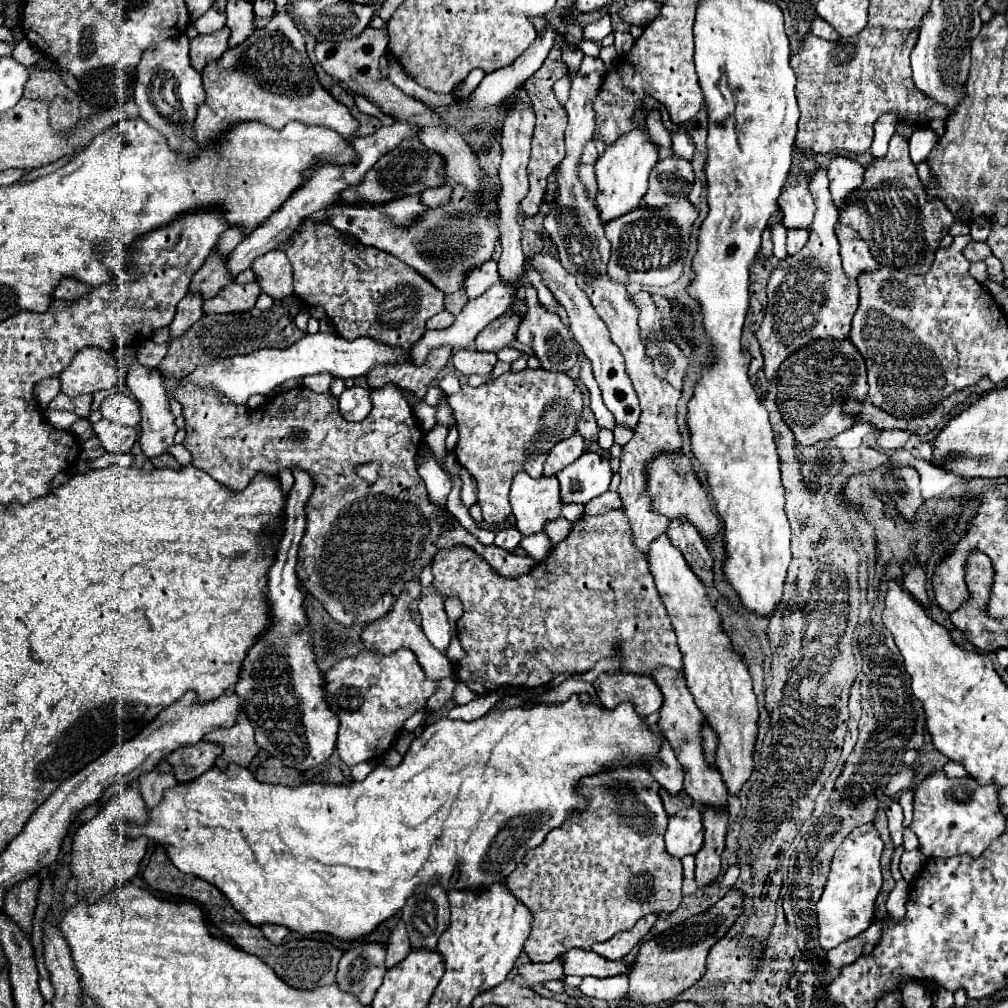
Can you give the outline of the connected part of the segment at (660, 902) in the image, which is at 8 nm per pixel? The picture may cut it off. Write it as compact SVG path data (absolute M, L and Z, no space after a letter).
M617 765L617 769L605 769L605 773L597 773L597 777L585 777L585 781L577 785L577 793L589 801L585 811L569 813L569 821L565 821L565 825L553 829L541 845L529 849L521 865L517 865L517 869L507 877L507 885L511 893L533 911L533 929L525 941L525 953L533 963L549 963L563 953L559 959L561 965L565 965L565 975L611 977L627 973L627 963L623 959L609 961L585 949L591 949L597 941L607 941L609 937L631 929L643 915L675 911L683 897L683 865L681 859L675 859L665 849L663 835L669 815L663 815L659 783L645 767Z

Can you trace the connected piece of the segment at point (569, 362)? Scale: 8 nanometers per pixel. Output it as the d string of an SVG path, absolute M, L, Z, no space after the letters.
M525 285L525 305L527 305L527 313L521 321L517 339L533 349L533 353L541 361L541 367L547 369L547 371L563 373L563 371L569 371L571 367L575 367L577 361L579 361L579 347L575 347L573 335L563 325L559 315L543 309L543 305L537 299L537 291L533 289L533 285Z

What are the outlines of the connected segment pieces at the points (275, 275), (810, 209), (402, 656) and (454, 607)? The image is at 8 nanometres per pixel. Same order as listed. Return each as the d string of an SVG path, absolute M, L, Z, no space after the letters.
M283 249L257 257L251 265L263 293L273 299L285 299L293 293L293 271Z
M803 157L803 179L799 183L785 183L785 189L777 203L785 215L783 225L787 229L811 229L817 207L813 205L813 197L807 187L807 175L815 167L815 161Z
M399 649L393 655L377 657L377 653L359 653L339 661L325 675L327 703L337 713L339 725L339 757L353 767L363 761L379 759L393 743L395 735L403 731L405 721L427 705L427 699L437 689L421 671L415 655L409 649Z
M445 599L445 613L447 613L447 617L449 617L449 625L453 625L453 637L457 635L457 621L459 621L459 617L461 617L461 613L463 613L463 607L461 607L461 603L459 603L459 599Z

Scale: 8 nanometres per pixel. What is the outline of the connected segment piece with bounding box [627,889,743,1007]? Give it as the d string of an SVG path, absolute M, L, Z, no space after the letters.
M729 889L725 897L721 897L709 911L695 915L665 933L645 941L635 957L635 963L629 969L629 993L627 1001L651 1007L651 1005L667 1005L673 1001L679 993L689 989L695 981L699 981L705 973L705 957L709 953L709 947L721 939L727 929L735 923L737 915L741 913L741 901L743 893L737 889Z

